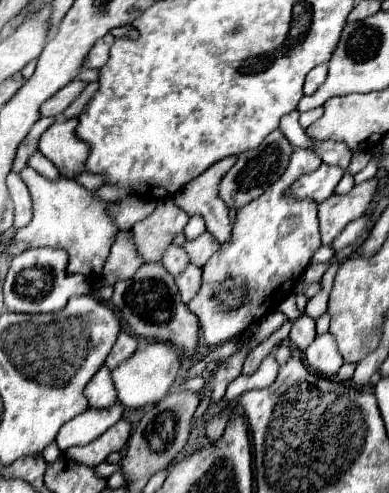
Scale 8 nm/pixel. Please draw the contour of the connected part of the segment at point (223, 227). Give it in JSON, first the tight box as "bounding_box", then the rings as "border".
{"bounding_box":[176,156,238,242],"border":[[[226,156],[224,160],[218,160],[216,164],[212,164],[206,172],[202,172],[198,178],[194,178],[190,184],[186,184],[176,196],[176,204],[192,214],[198,214],[206,220],[206,228],[208,232],[216,238],[226,242],[232,234],[232,222],[228,216],[228,208],[226,204],[218,198],[218,184],[224,176],[224,172],[228,172],[228,168],[232,168],[232,164],[238,160],[238,156]]]}

